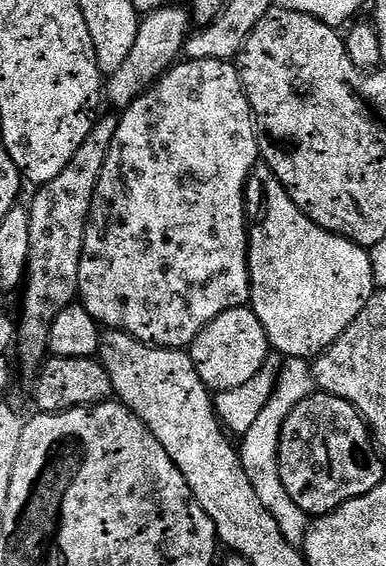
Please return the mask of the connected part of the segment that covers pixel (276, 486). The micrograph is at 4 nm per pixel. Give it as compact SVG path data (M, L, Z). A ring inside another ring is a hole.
M286 357L283 360L281 370L276 382L273 382L271 396L263 410L251 425L248 432L240 437L237 453L242 461L242 468L253 484L258 500L265 505L265 510L277 521L281 534L288 543L294 546L302 545L304 536L307 534L309 516L303 509L293 503L293 498L286 491L284 482L281 480L279 450L280 436L284 428L284 422L288 419L289 412L301 400L307 399L316 391L315 375L308 359L301 357Z

